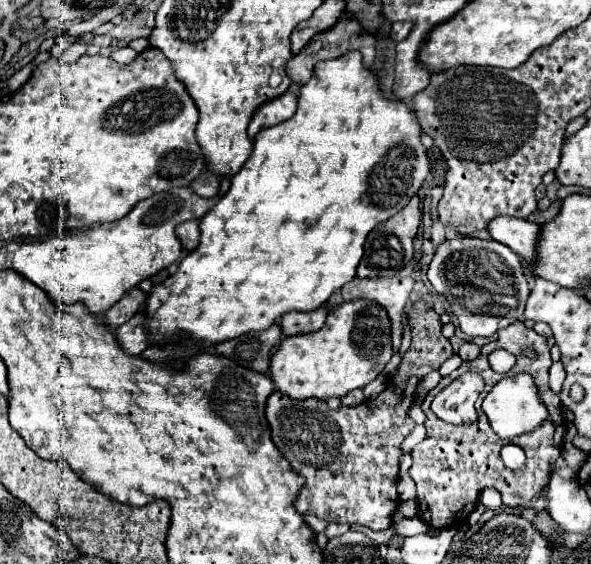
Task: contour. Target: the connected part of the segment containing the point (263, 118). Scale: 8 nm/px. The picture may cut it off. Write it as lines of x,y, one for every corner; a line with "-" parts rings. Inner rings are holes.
289,91
283,93
279,99
267,101
265,105
261,105
261,109
257,109
257,113
249,123
249,129
247,129
249,139
255,139
255,135
267,127
273,127
291,119
295,111
297,111
297,97

